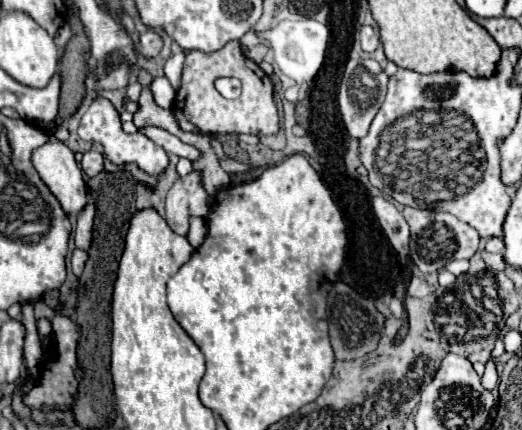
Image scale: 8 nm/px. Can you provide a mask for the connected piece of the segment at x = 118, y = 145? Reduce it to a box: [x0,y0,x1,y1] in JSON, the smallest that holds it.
[78,96,168,174]

